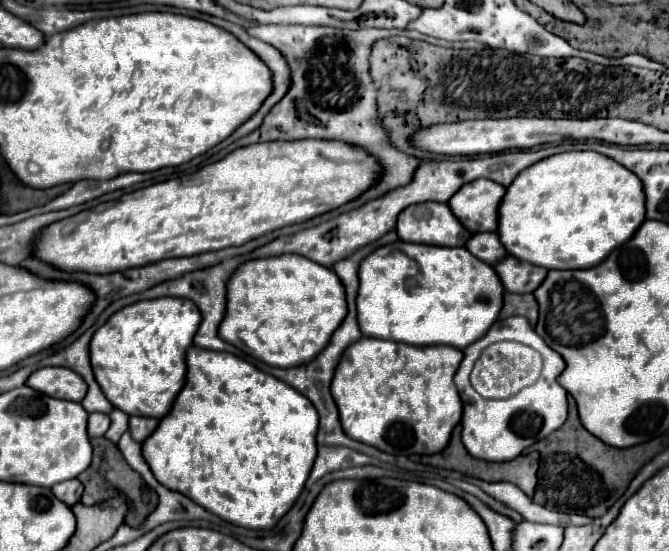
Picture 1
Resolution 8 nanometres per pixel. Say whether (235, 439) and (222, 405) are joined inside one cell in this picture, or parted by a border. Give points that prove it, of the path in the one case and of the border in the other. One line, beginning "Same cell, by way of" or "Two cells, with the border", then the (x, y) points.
Same cell, by way of (236, 421)

